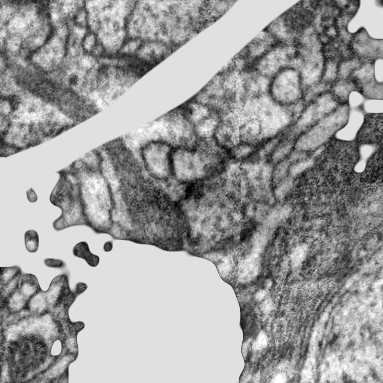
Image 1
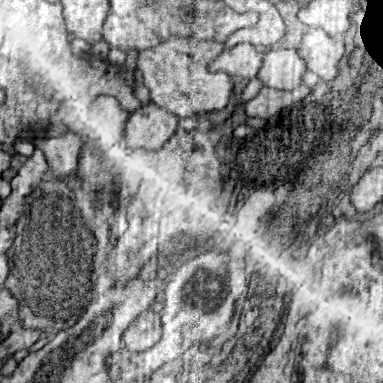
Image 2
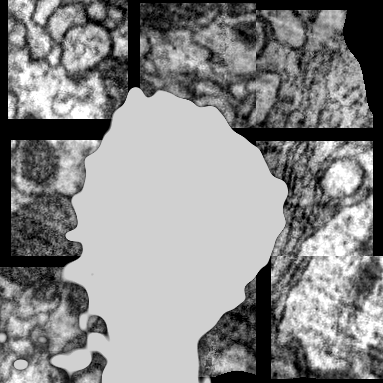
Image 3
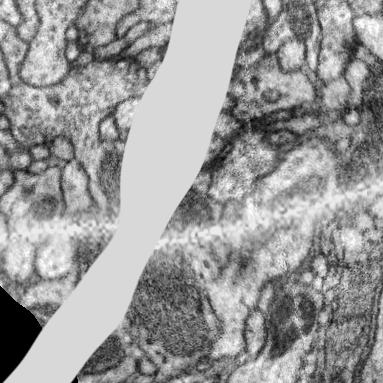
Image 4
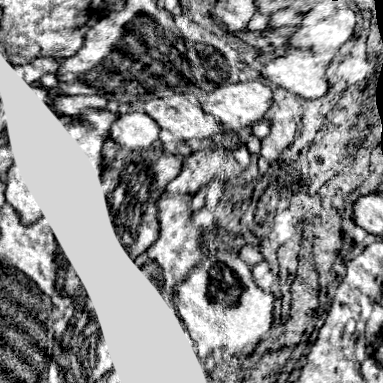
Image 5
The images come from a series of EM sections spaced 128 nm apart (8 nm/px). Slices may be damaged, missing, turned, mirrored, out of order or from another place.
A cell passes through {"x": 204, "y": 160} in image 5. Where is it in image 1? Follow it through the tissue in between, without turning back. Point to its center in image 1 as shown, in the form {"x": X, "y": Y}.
{"x": 189, "y": 165}

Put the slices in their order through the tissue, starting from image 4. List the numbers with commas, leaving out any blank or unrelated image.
4, 1, 2, 5, 3

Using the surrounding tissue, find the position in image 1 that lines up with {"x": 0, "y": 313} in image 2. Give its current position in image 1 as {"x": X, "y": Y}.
{"x": 37, "y": 342}

